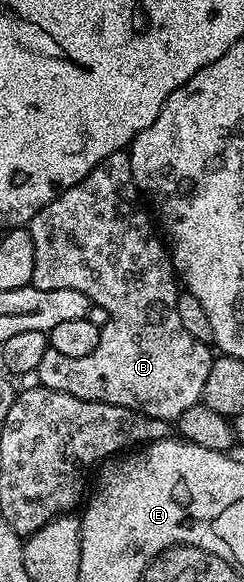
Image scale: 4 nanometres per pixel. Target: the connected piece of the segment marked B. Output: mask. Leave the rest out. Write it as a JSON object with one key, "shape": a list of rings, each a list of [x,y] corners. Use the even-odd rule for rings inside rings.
{"shape":[[[125,151],[111,153],[111,157],[95,165],[79,185],[67,189],[55,197],[55,201],[39,209],[27,229],[35,245],[32,286],[44,291],[79,289],[79,293],[89,298],[90,304],[103,306],[110,314],[110,320],[101,328],[99,345],[95,345],[87,357],[63,357],[63,353],[53,350],[43,353],[43,361],[39,361],[39,369],[35,372],[40,386],[59,393],[71,393],[71,397],[119,405],[135,409],[147,417],[170,421],[180,419],[187,409],[201,402],[203,385],[207,385],[207,373],[211,373],[215,355],[210,344],[195,341],[195,337],[191,337],[179,322],[179,280],[170,252],[155,230],[154,220],[137,190],[131,161]]]}

